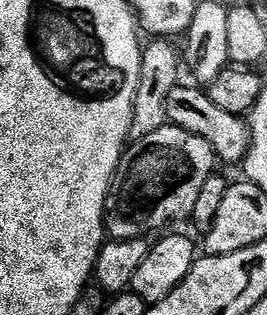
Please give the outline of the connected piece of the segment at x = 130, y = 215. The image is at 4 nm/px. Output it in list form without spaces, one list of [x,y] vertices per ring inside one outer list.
[[[166,125],[163,129],[155,129],[155,133],[130,142],[121,157],[121,164],[113,175],[111,194],[105,199],[105,230],[109,239],[145,239],[148,231],[164,232],[176,219],[188,220],[195,209],[195,200],[203,185],[207,185],[207,177],[215,173],[213,166],[219,160],[213,152],[213,146],[203,137],[191,133],[182,127]]]

